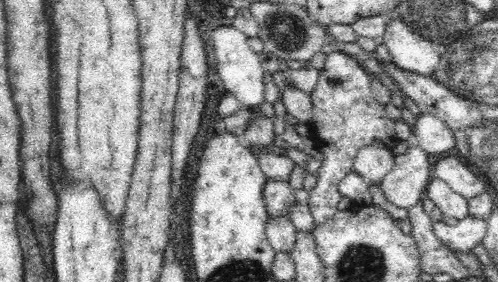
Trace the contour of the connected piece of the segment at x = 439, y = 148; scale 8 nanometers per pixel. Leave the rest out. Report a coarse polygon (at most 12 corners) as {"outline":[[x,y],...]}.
{"outline":[[433,114],[417,116],[417,146],[434,159],[456,154],[452,131]]}

